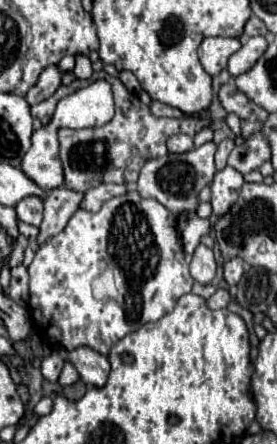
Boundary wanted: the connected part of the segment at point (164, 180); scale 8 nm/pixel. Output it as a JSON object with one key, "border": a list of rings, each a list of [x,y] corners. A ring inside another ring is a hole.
{"border":[[[207,142],[201,148],[195,148],[195,150],[185,152],[185,154],[167,154],[163,158],[149,160],[145,174],[143,174],[143,168],[139,172],[139,180],[137,180],[139,194],[143,198],[159,200],[169,212],[173,212],[177,216],[177,220],[179,220],[179,238],[181,238],[185,254],[193,254],[193,250],[199,246],[201,238],[211,232],[211,222],[207,218],[197,216],[197,206],[199,206],[201,188],[207,186],[213,180],[213,174],[215,174],[215,164],[213,164],[215,150],[217,150],[217,146],[213,142]],[[143,182],[147,186],[155,184],[159,188],[143,188]]]}

